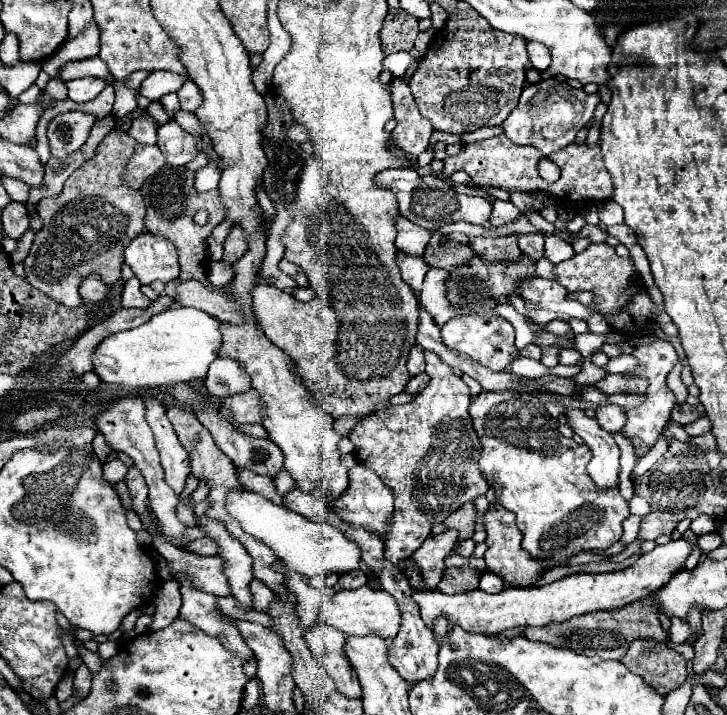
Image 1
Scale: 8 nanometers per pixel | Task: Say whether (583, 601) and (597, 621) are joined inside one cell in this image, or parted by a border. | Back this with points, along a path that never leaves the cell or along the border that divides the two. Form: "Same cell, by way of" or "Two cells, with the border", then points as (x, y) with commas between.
Two cells, with the border (523, 627), (548, 627), (551, 623), (564, 623), (566, 620), (571, 620), (574, 616), (623, 608), (648, 596)

